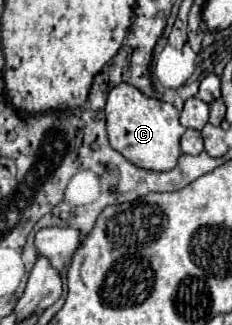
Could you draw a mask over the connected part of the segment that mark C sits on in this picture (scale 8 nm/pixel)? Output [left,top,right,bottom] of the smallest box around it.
[106,84,184,170]

